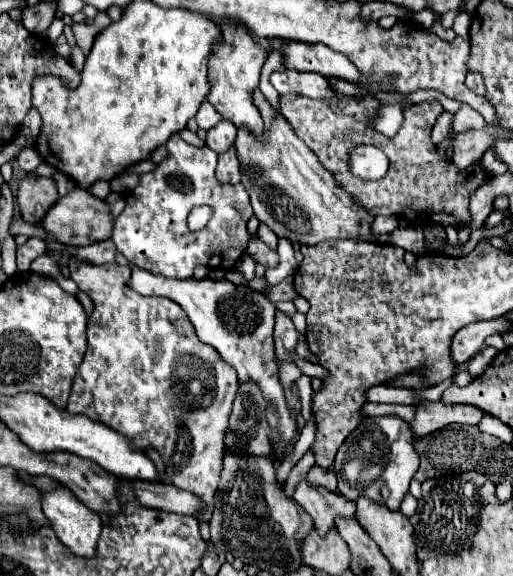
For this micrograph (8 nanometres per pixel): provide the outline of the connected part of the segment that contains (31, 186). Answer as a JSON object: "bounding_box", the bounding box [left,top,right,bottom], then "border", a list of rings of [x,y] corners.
{"bounding_box":[18,173,58,223],"border":[[[26,173],[18,187],[18,207],[24,221],[40,223],[50,205],[58,199],[56,181],[52,177],[42,177],[36,173]]]}

